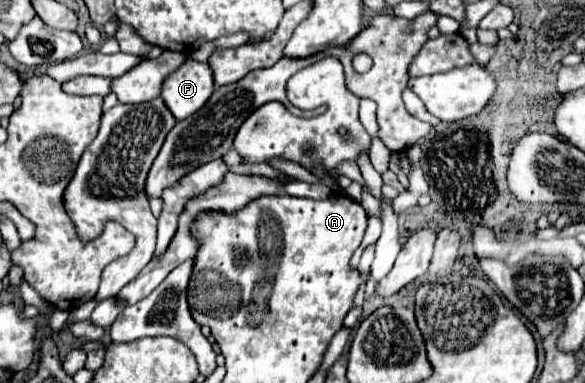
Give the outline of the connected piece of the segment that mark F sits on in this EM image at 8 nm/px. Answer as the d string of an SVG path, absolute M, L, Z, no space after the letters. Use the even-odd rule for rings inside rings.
M187 58L165 80L161 98L177 120L185 120L205 106L213 90L213 72L209 64Z

